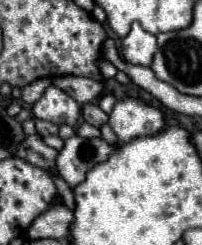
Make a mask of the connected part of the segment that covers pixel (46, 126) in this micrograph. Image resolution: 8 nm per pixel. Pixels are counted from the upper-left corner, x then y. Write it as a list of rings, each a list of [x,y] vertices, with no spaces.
[[[35,119],[35,127],[39,131],[39,135],[57,135],[59,133],[59,127],[51,121],[43,121],[43,119]]]

